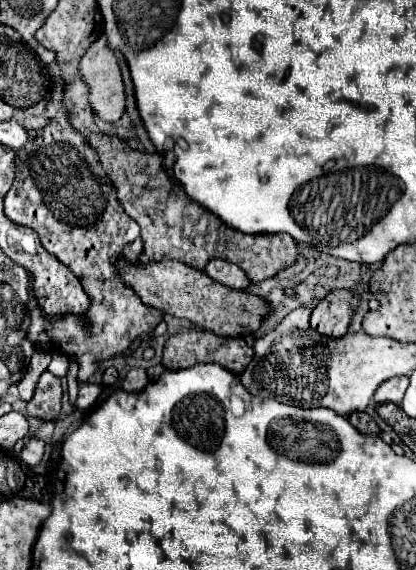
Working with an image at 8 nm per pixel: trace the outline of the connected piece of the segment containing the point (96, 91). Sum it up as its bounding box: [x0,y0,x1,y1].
[79,37,125,123]

